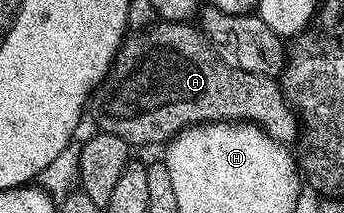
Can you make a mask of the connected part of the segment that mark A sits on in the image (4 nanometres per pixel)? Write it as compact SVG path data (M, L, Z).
M160 20L148 24L143 31L124 36L111 70L89 98L90 116L91 113L95 116L102 132L117 135L131 147L151 145L154 141L166 143L188 125L208 121L249 121L264 129L270 137L283 139L286 135L287 129L283 126L285 98L274 76L235 68L216 52L194 24Z

